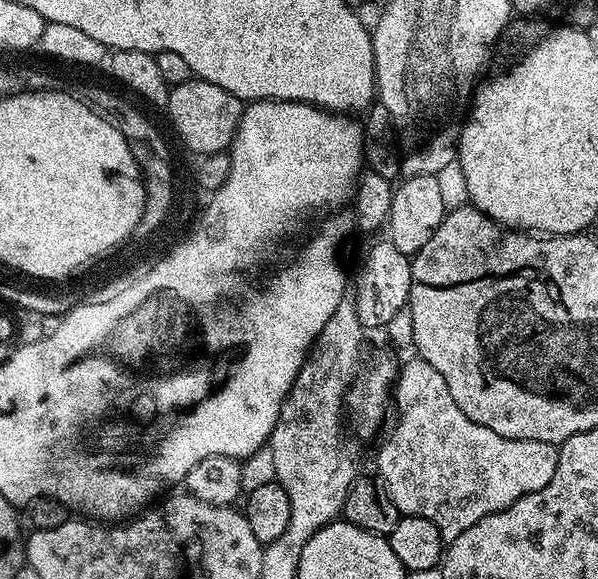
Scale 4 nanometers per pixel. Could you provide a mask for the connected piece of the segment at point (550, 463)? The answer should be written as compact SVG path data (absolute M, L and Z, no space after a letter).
M421 358L413 359L403 368L401 365L396 372L392 404L396 412L398 408L398 417L394 425L393 420L389 425L390 433L388 428L381 437L376 476L388 490L392 502L396 502L401 515L428 518L428 522L440 530L443 541L449 542L460 538L468 526L476 526L480 518L488 518L488 514L496 514L512 506L512 502L536 490L544 490L544 486L552 482L552 474L556 474L558 448L548 442L504 438L496 434L496 430L488 430L488 426L472 422L472 418L468 418L468 414L456 406L452 394L448 394L448 386L444 386L442 375Z

